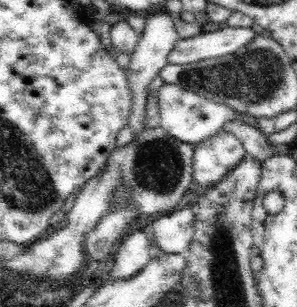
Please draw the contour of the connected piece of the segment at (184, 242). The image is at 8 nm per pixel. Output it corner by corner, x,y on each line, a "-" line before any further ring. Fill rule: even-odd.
194,209
175,210
155,219
148,228
163,254
185,254
194,235

